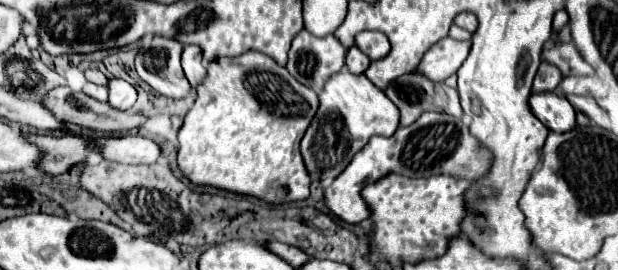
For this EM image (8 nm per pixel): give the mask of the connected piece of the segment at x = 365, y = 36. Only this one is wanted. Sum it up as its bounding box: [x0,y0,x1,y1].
[356,32,390,60]

